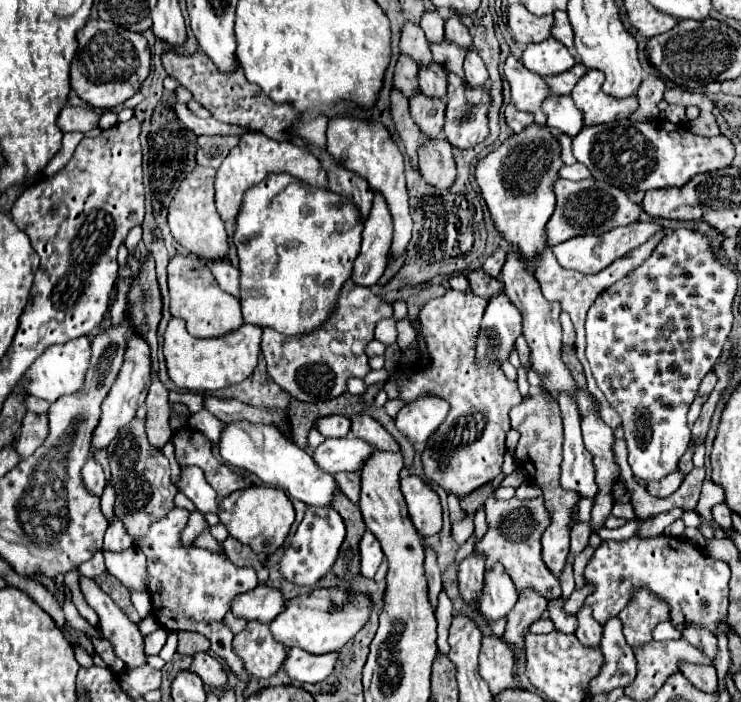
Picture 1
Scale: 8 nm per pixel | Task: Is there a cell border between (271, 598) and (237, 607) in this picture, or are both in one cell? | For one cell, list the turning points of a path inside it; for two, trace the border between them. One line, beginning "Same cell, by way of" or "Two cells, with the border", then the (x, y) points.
Same cell, by way of (261, 611)

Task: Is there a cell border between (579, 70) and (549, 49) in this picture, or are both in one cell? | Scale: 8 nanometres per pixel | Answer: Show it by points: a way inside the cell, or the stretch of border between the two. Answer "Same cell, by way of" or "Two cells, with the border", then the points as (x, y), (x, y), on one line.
Two cells, with the border (545, 77), (552, 77), (554, 76), (554, 74), (563, 74), (564, 72), (566, 72), (566, 70), (571, 70), (575, 66), (575, 64)

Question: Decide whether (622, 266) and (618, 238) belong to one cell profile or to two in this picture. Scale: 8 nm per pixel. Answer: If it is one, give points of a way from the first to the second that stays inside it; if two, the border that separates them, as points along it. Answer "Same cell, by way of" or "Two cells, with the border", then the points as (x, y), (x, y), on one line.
Two cells, with the border (584, 273), (592, 275), (601, 272), (618, 258), (623, 258), (632, 250), (640, 247), (657, 231)

